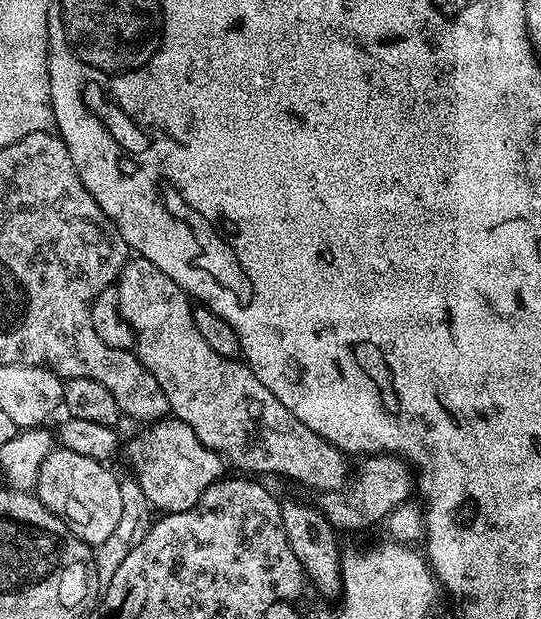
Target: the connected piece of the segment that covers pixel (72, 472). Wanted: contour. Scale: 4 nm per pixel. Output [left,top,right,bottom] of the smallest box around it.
[36,447,120,547]

